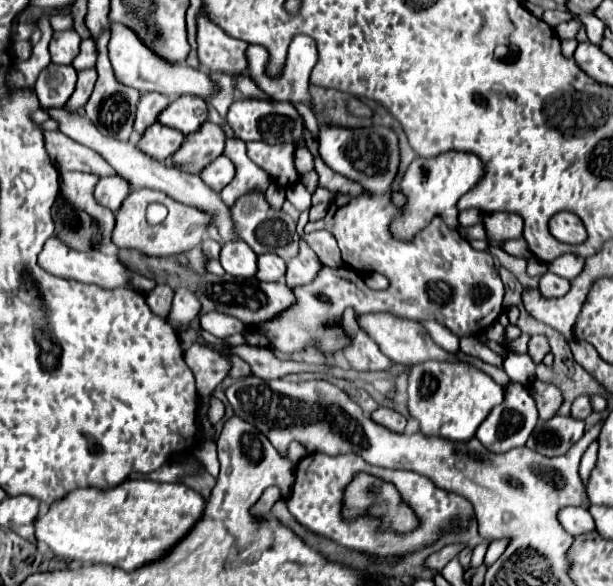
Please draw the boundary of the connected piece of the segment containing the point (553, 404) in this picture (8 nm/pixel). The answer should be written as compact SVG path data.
M535 378L529 384L529 394L533 396L533 400L537 404L537 410L539 410L539 420L543 420L543 422L553 418L563 404L561 390L551 382L541 382L541 380Z

